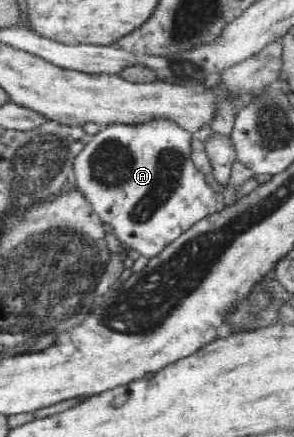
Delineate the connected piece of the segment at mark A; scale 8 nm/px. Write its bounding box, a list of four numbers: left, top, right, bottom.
[73,119,225,304]

